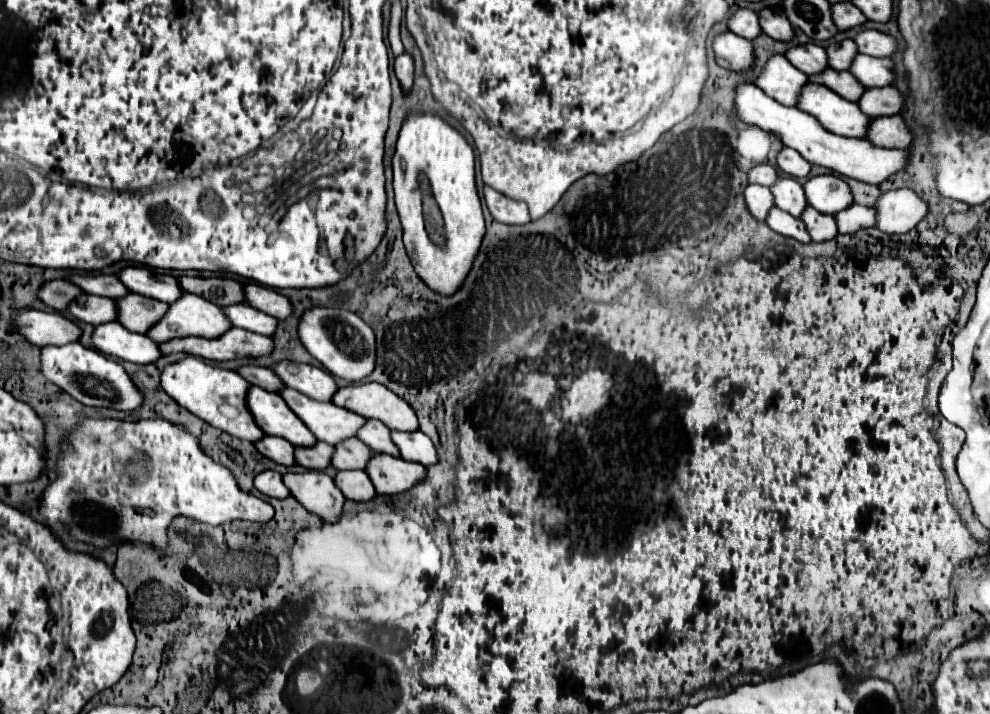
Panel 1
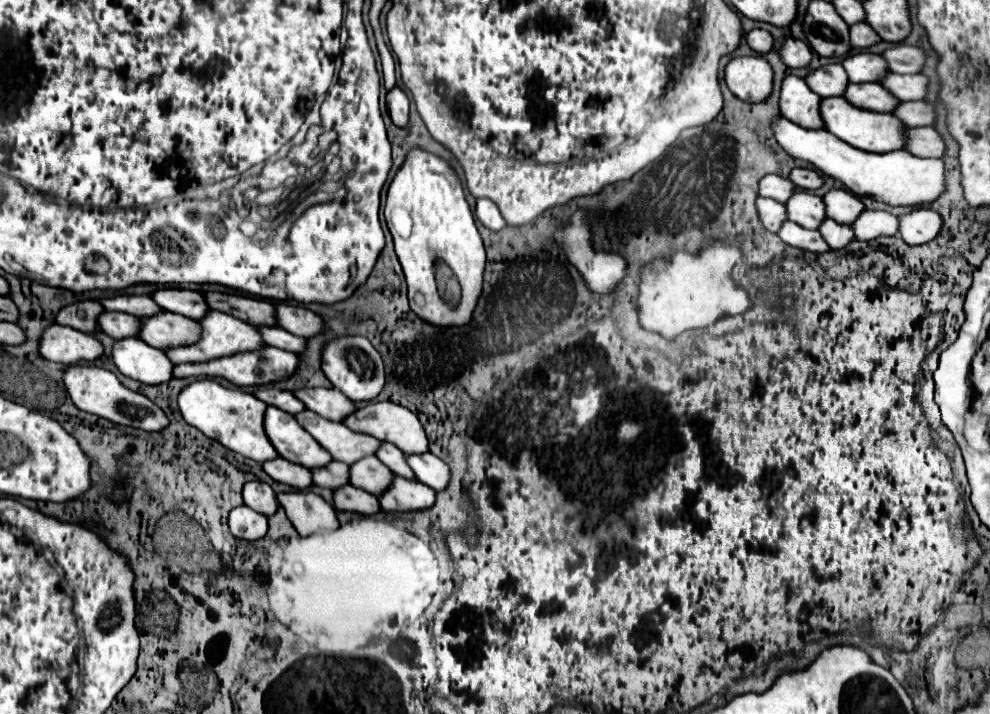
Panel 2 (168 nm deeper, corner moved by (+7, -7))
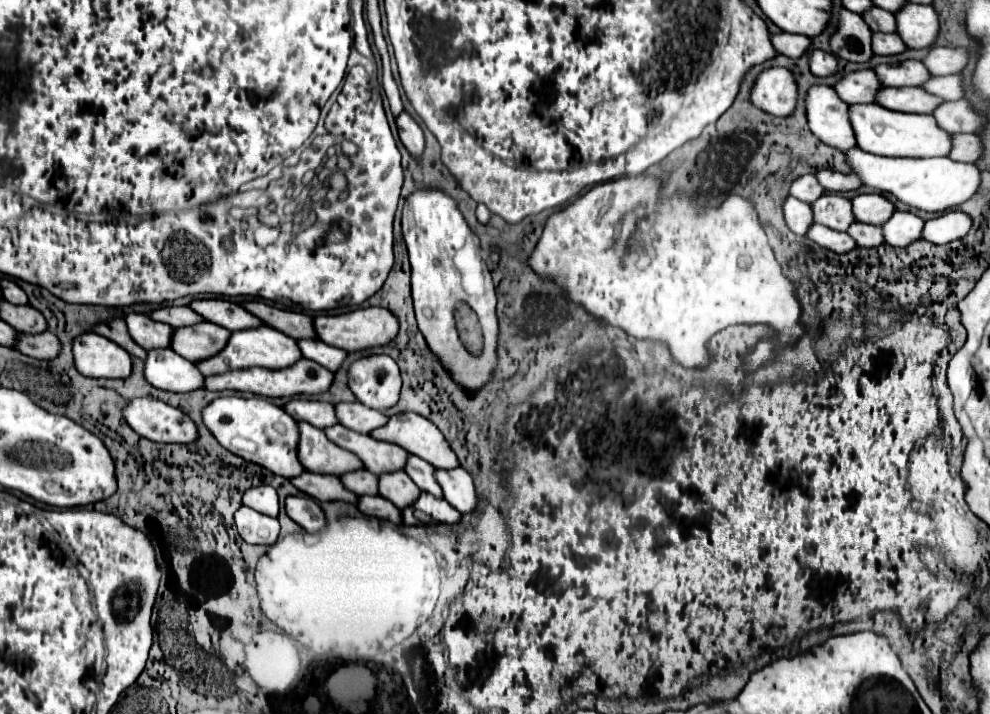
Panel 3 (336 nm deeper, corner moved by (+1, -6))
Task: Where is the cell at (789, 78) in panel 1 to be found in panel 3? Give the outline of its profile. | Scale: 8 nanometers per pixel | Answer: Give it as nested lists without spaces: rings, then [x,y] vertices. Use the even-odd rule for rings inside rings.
[[[812,86],[808,90],[806,110],[812,134],[840,152],[856,148],[848,108],[850,106],[838,98],[836,90],[830,86]]]

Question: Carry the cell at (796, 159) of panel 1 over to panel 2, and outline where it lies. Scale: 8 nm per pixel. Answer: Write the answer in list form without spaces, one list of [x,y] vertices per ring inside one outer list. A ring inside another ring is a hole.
[[[796,167],[790,171],[788,179],[792,179],[794,185],[802,187],[802,189],[818,189],[822,185],[822,177],[814,171],[814,169],[802,169],[802,167]]]

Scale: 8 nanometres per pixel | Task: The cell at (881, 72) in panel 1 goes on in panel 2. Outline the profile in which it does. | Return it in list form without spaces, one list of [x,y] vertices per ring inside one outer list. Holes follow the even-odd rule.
[[[886,73],[878,81],[886,91],[896,95],[900,101],[920,101],[926,95],[928,79],[924,75],[898,75],[898,73]]]

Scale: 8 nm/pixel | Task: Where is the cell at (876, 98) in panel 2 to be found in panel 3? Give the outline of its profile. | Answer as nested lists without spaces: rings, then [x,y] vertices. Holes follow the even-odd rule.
[[[882,88],[878,92],[876,104],[910,114],[930,114],[942,104],[942,98],[922,90],[922,88]]]

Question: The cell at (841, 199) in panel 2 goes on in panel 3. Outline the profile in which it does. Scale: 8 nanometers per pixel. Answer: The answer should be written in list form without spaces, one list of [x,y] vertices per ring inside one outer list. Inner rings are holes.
[[[860,194],[852,198],[852,210],[858,222],[878,224],[878,226],[888,222],[890,216],[896,212],[894,204],[880,194]]]

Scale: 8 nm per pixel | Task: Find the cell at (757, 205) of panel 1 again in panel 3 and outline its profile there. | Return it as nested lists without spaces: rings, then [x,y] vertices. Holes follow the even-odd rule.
[[[788,196],[786,202],[784,202],[784,220],[786,220],[786,224],[790,226],[792,232],[806,236],[808,228],[814,224],[812,206],[794,198],[794,196]]]

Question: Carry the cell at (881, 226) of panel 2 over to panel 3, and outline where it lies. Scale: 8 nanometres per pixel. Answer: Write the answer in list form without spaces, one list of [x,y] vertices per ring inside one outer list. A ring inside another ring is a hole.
[[[894,212],[890,222],[886,222],[882,230],[888,244],[904,248],[922,238],[924,220],[912,212]]]

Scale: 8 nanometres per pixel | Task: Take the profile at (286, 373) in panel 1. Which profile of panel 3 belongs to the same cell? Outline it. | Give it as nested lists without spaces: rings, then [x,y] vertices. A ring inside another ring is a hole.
[[[362,402],[336,404],[336,416],[342,426],[356,430],[360,434],[370,434],[372,430],[382,428],[388,422],[388,416],[384,416],[382,412],[374,408],[364,406]]]

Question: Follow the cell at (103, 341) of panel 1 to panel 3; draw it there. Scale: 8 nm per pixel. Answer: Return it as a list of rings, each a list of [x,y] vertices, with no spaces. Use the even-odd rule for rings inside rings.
[[[150,350],[144,362],[146,380],[160,390],[190,392],[204,390],[204,374],[194,362],[182,358],[174,350]]]

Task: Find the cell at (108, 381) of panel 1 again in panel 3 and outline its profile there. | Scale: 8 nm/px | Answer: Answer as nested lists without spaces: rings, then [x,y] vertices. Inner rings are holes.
[[[134,398],[124,408],[126,422],[152,442],[190,444],[198,440],[198,428],[182,410],[154,398]]]

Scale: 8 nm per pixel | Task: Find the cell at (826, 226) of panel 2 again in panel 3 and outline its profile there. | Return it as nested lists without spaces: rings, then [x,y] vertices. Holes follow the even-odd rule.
[[[856,222],[854,226],[850,226],[850,232],[848,232],[858,246],[864,246],[864,248],[876,248],[880,244],[884,244],[884,234],[882,234],[882,228],[880,226],[874,226],[874,224],[862,224],[862,222]]]

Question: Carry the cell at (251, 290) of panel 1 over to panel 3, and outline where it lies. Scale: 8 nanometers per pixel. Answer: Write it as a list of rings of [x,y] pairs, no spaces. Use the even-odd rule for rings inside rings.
[[[360,308],[348,314],[340,316],[318,316],[314,320],[316,334],[322,342],[342,348],[346,352],[358,352],[358,350],[368,350],[376,346],[386,346],[398,336],[398,318],[388,310],[388,308]]]

